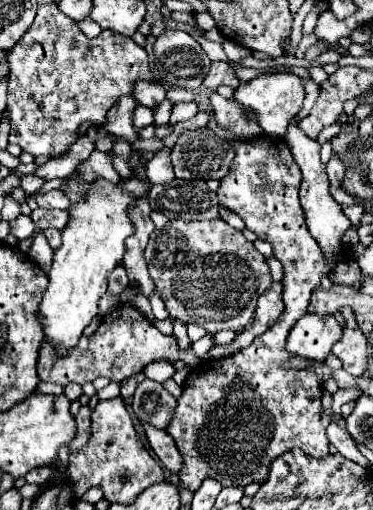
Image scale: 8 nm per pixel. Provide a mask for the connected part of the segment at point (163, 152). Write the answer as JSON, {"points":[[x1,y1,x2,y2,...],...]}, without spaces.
{"points":[[162,147,146,165,146,175,152,183,168,183,174,179,174,169,170,163,170,149]]}

